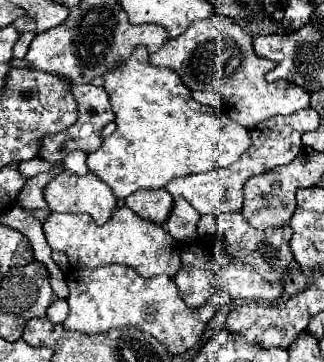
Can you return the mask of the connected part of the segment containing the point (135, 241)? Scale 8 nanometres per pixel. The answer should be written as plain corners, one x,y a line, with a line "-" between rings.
124,205
116,207
116,213
112,213
110,221
102,227
96,225
86,213
50,213
50,217
42,223
42,229
46,229
44,235
52,251
66,253
70,265
76,269
94,269
110,263
120,263
136,269
142,277
174,277
180,269
180,245
168,235
168,231
156,227
152,221
140,219

